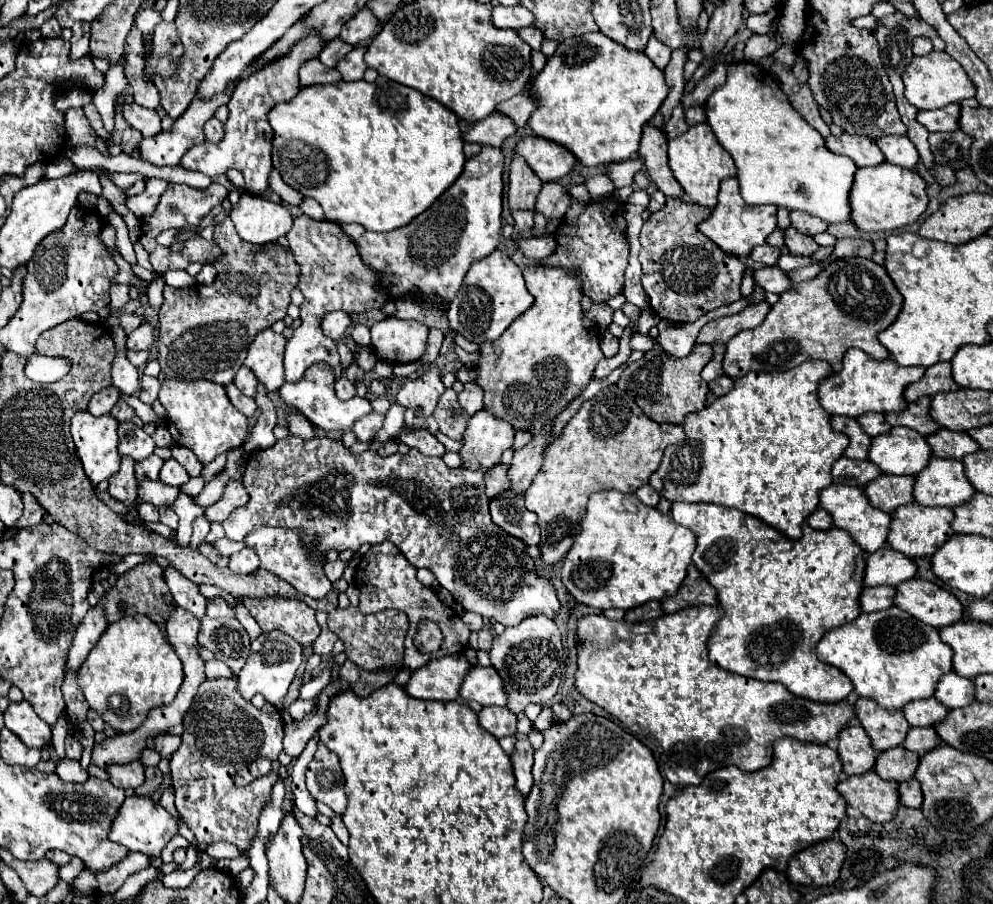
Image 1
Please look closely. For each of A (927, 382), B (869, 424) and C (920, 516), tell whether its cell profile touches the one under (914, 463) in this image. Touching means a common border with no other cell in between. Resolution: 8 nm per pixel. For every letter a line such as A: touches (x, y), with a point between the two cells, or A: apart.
A: apart
B: touches (882, 433)
C: apart

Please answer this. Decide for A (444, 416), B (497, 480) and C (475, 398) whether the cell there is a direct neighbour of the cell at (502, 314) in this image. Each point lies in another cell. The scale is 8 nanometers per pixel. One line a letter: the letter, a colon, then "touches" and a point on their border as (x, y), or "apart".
A: apart
B: apart
C: apart

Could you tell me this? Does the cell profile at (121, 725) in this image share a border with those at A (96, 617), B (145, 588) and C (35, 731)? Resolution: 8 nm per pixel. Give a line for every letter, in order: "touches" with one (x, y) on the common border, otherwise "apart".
A: touches (92, 647)
B: touches (139, 615)
C: apart

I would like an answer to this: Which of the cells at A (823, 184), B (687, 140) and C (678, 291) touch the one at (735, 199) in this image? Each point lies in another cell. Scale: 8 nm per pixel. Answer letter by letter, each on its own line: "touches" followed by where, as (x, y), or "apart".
A: touches (750, 203)
B: touches (719, 190)
C: touches (710, 239)

